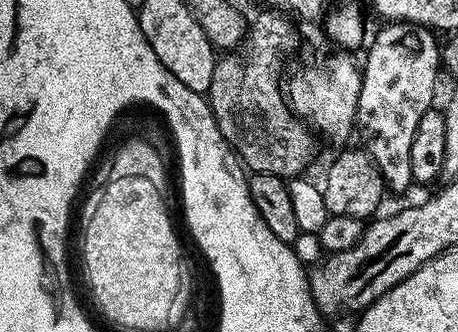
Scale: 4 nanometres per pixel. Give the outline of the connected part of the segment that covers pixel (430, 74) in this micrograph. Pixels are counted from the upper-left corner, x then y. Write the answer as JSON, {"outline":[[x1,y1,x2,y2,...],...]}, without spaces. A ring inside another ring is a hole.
{"outline":[[394,21,383,26,376,33,368,58,362,61,360,98,356,108,354,124,360,128,362,148,371,157,378,171,384,176,384,184,389,190,404,193,414,185,410,171,410,147,414,143,414,131,428,109,433,108,432,96,436,93,436,76,442,73,442,49,436,45,437,34,422,25,409,25,406,21]]}

